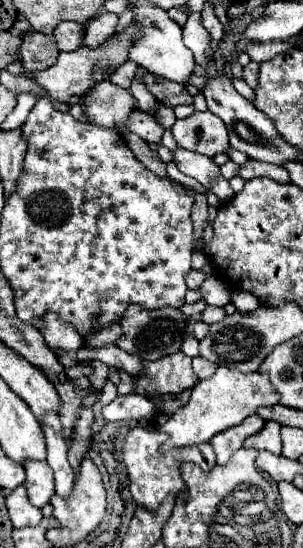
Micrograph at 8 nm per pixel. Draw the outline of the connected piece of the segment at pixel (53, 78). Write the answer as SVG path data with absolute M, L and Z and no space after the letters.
M132 21L122 33L116 33L112 37L108 37L100 47L80 47L76 51L70 51L70 53L60 53L58 55L58 61L44 69L44 71L36 71L32 73L32 79L34 83L38 83L42 87L42 91L46 93L46 97L50 97L52 101L58 101L58 103L66 103L72 95L84 95L86 91L92 89L92 85L96 83L92 79L92 73L94 69L108 69L108 73L112 73L116 67L120 67L122 63L128 61L128 51L132 49L132 43L136 43L140 35L140 23Z

